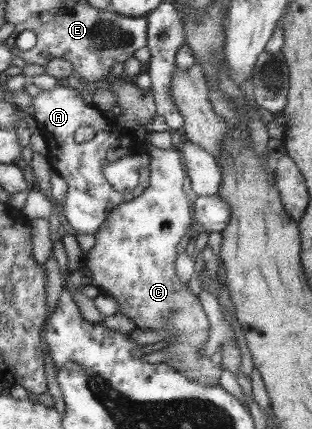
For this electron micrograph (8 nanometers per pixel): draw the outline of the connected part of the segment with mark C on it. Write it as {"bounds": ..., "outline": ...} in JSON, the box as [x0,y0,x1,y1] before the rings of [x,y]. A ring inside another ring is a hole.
{"bounds":[85,147,223,386],"outline":[[[153,147],[147,152],[152,159],[150,185],[138,198],[122,203],[108,213],[104,225],[94,235],[96,242],[86,254],[85,265],[91,270],[92,285],[97,287],[100,293],[114,299],[119,305],[117,312],[129,317],[137,328],[142,330],[164,329],[172,333],[168,337],[169,344],[162,349],[168,355],[166,361],[163,362],[193,382],[217,386],[220,383],[223,368],[200,352],[200,349],[207,343],[211,331],[208,315],[199,298],[191,293],[189,287],[186,288],[186,285],[177,277],[175,269],[175,259],[178,257],[177,245],[181,243],[183,235],[187,233],[191,225],[191,203],[183,191],[185,171],[179,161],[179,150]]]}

